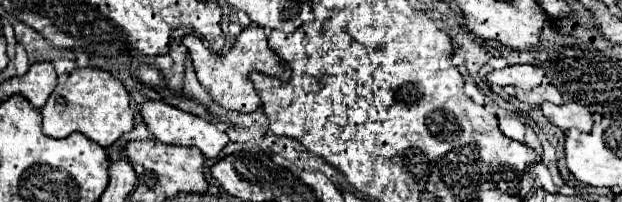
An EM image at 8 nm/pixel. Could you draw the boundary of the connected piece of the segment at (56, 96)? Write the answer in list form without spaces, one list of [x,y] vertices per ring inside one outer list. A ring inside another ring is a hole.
[[[76,69],[70,73],[66,83],[60,83],[50,95],[48,103],[42,107],[44,133],[54,139],[64,139],[70,133],[78,131],[90,141],[110,147],[124,133],[134,127],[134,111],[130,107],[130,95],[122,81],[104,69]]]

